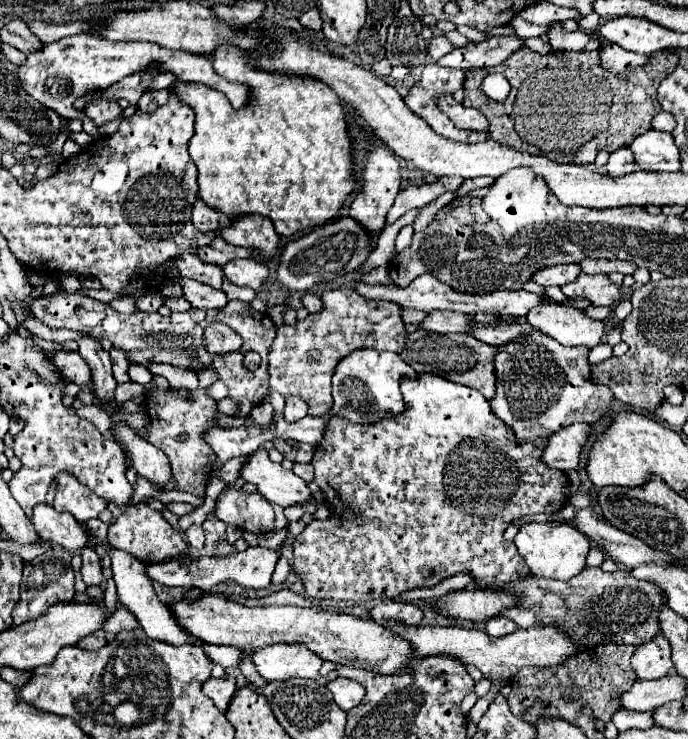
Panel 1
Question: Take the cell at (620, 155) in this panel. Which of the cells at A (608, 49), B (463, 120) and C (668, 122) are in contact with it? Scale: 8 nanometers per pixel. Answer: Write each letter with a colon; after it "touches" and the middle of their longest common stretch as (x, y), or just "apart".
A: apart
B: apart
C: apart

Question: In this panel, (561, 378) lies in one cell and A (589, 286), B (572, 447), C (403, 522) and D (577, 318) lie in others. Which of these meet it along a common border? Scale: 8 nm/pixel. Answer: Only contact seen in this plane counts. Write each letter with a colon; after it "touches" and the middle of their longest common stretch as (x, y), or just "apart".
A: apart
B: touches (569, 425)
C: touches (511, 427)
D: touches (558, 341)

